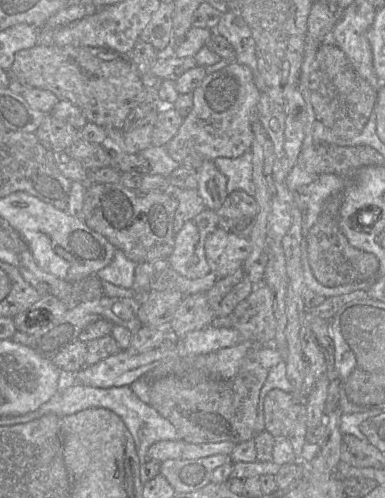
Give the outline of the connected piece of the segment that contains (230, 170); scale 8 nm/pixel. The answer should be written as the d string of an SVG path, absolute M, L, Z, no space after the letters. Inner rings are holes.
M250 150L235 159L219 157L213 162L227 178L228 194L241 190L254 197L255 186L252 181L252 153Z

